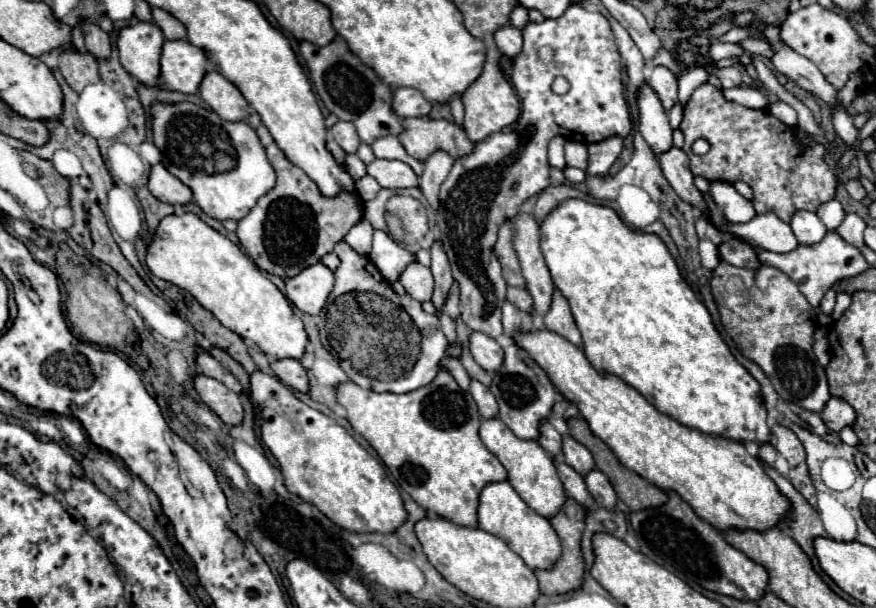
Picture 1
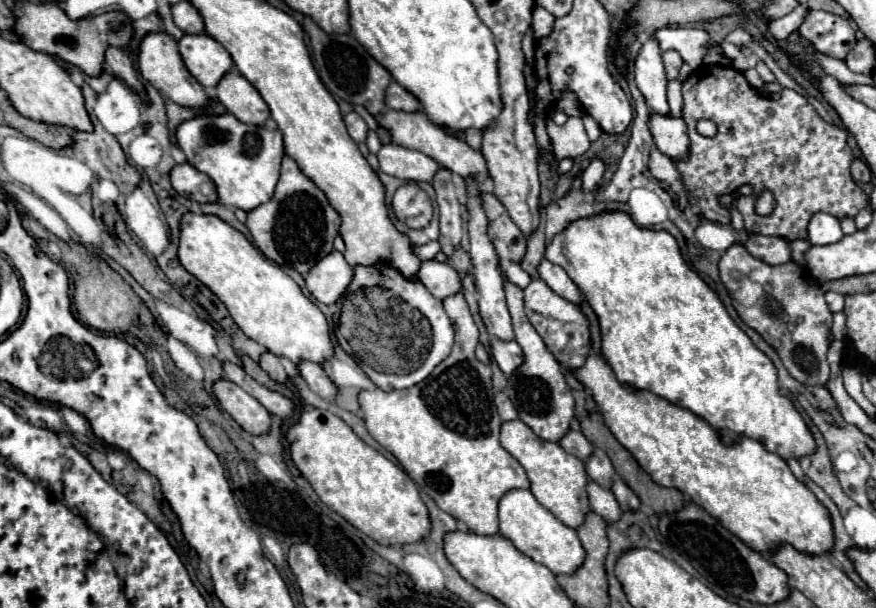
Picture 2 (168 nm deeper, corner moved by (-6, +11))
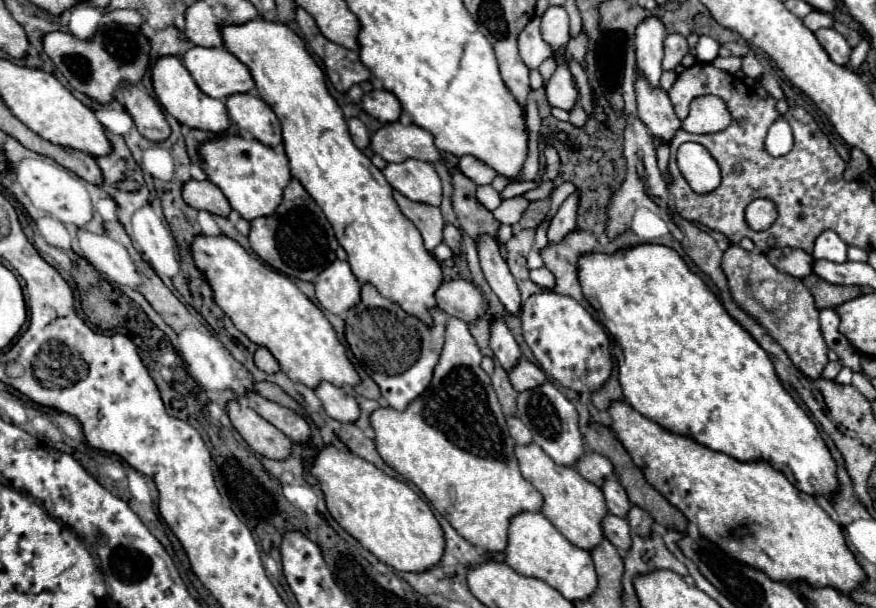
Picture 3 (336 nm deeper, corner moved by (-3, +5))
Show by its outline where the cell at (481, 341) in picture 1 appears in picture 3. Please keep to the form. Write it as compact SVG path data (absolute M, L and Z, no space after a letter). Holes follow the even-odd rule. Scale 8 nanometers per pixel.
M521 357L519 363L509 371L509 383L513 385L515 391L533 389L533 387L541 385L545 379L547 379L545 373L537 365L527 361L525 357Z

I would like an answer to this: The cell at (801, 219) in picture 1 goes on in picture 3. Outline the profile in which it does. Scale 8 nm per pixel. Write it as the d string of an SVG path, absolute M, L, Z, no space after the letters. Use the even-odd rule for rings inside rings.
M825 229L817 239L815 239L815 249L813 249L815 259L827 259L827 261L837 261L843 263L847 261L847 245L845 241L831 229Z

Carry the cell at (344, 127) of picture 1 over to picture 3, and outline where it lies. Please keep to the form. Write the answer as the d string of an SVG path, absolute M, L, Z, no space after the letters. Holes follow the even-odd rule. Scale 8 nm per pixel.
M349 119L347 125L349 125L349 133L351 133L353 143L355 143L359 149L365 149L365 147L369 145L369 133L367 133L365 125L363 125L359 119Z

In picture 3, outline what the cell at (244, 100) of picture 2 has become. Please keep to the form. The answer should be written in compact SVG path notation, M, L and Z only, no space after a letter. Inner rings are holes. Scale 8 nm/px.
M235 93L229 95L225 101L227 113L231 121L239 127L251 133L257 141L279 147L281 145L281 125L271 107L261 101L255 93Z

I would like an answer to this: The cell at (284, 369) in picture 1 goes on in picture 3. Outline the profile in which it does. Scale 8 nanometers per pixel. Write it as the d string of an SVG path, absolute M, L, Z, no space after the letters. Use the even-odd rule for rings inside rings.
M321 381L315 387L315 395L323 403L323 409L329 417L341 421L341 423L351 423L359 417L359 405L355 401L355 395L347 389L341 389L333 383Z

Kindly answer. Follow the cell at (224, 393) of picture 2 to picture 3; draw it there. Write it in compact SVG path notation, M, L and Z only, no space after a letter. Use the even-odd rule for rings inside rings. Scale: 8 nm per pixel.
M229 401L227 403L227 415L231 419L231 425L239 431L239 435L247 441L251 449L257 453L269 457L269 459L285 459L291 453L291 441L285 437L275 425L259 417L251 407Z

